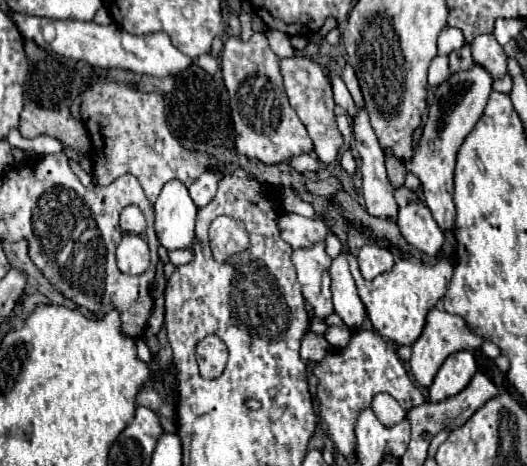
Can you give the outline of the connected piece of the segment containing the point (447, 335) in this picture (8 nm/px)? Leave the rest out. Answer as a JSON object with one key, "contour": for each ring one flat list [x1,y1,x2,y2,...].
{"contour":[[430,309,428,317,426,317,426,327,422,331,422,335,418,337,418,341,412,345,412,357,408,361,410,365,410,373,412,377,416,379,418,385,422,387,430,387,440,365,444,363,444,359,456,351,462,351,462,349,478,349,480,345,484,343,482,337,470,333,470,329,466,327,464,319,460,319,458,315,452,315,452,313,446,313,442,309]]}

